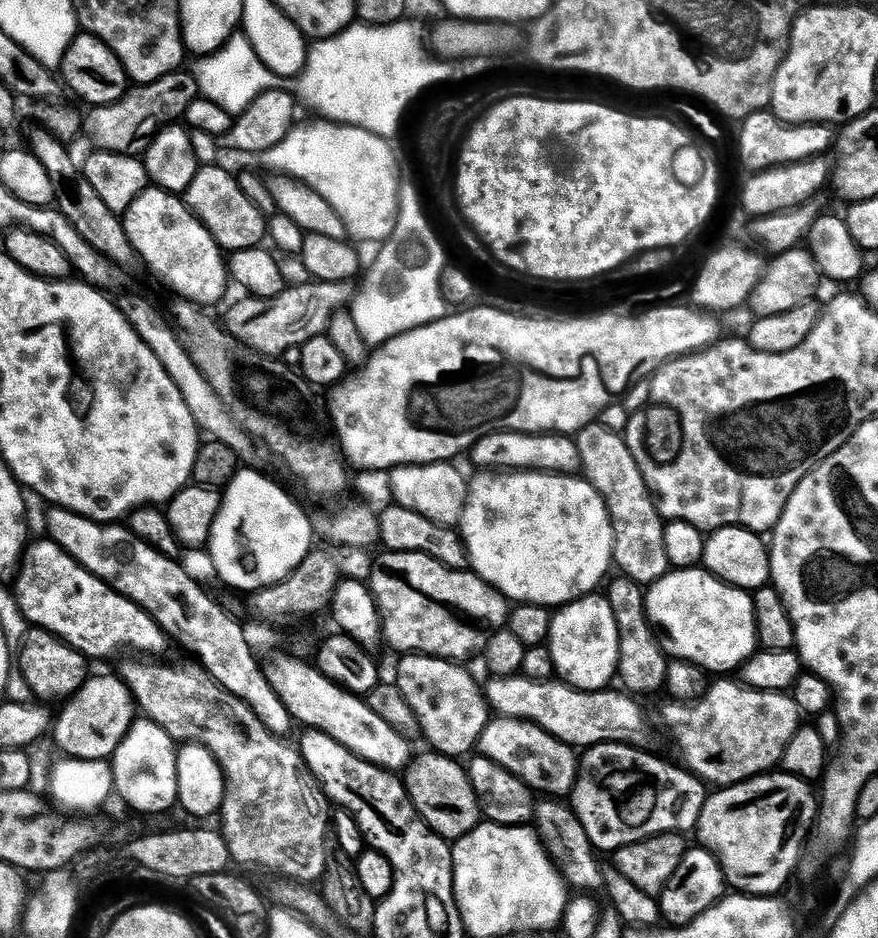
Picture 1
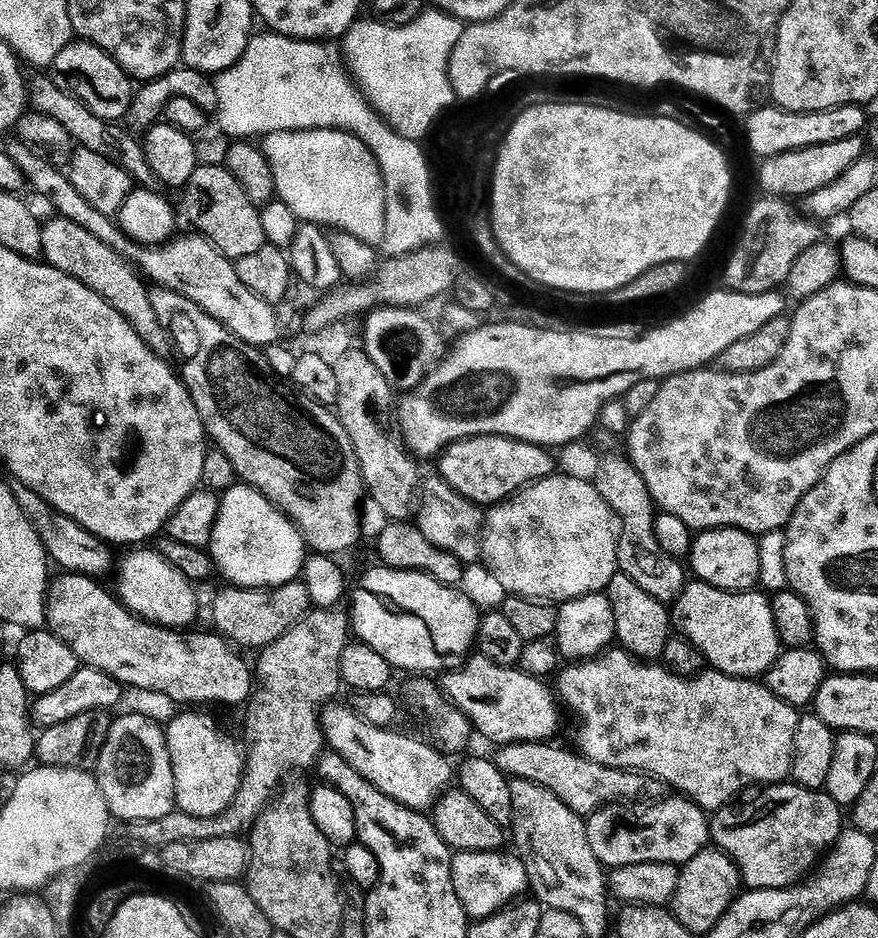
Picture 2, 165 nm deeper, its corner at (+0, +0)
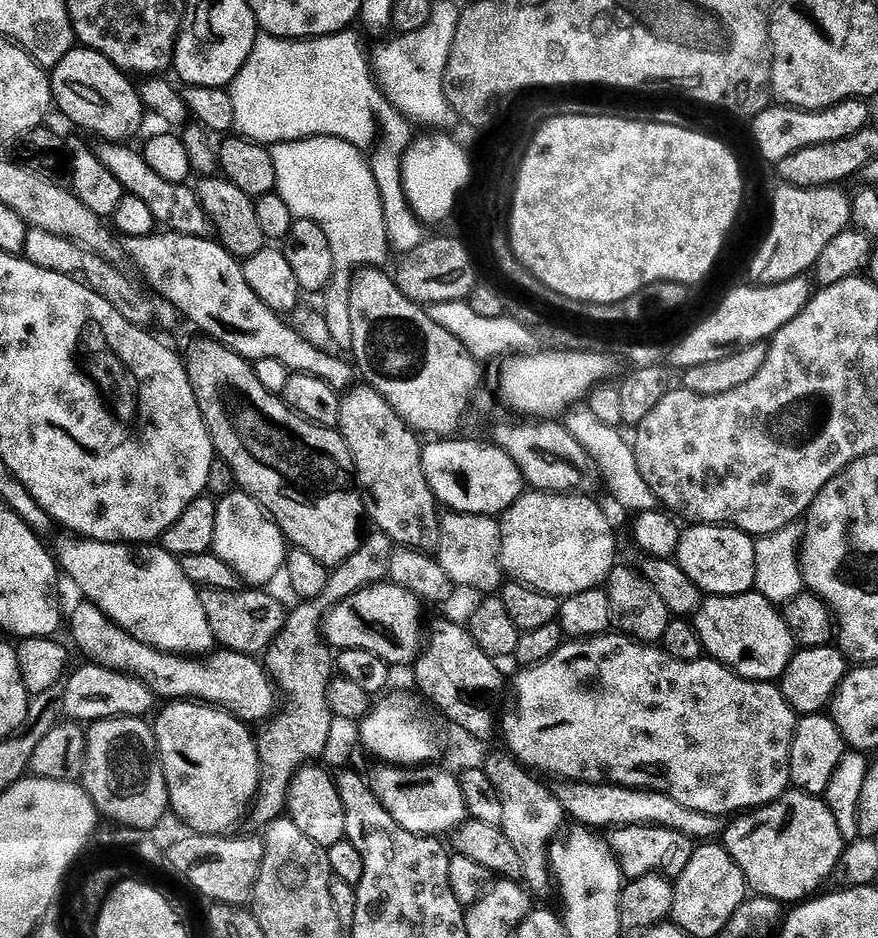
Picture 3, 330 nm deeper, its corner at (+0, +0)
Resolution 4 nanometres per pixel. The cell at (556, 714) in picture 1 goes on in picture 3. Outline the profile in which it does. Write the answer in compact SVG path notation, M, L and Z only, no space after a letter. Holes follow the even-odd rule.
M440 620L433 626L432 632L433 636L429 640L427 637L420 655L414 661L416 684L420 687L416 687L419 695L445 721L465 728L478 739L487 741L492 728L494 732L494 716L492 720L491 714L480 708L480 703L504 684L503 678L500 677L500 668L496 665L499 663L482 651L463 623Z

